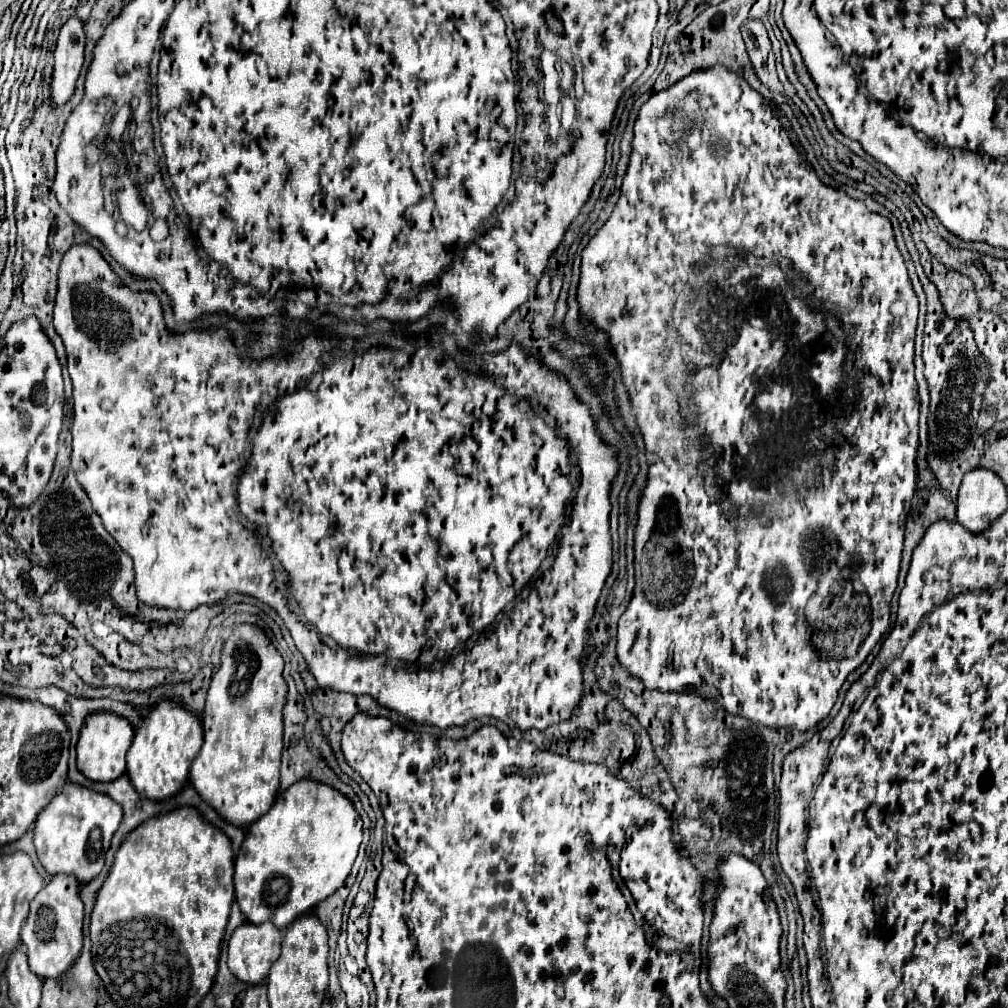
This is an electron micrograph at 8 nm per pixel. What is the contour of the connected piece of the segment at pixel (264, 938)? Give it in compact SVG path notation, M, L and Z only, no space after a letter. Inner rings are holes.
M240 924L228 942L228 968L230 972L246 982L264 982L270 966L280 954L282 932L272 924Z

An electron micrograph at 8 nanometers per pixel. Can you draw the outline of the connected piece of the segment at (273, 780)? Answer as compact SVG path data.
M236 624L224 640L220 654L220 668L216 670L204 704L202 728L204 744L190 766L190 782L204 802L214 806L228 822L236 826L250 826L266 810L270 810L280 786L280 758L282 758L282 710L286 706L286 682L282 678L284 660L270 644L264 630L252 624Z

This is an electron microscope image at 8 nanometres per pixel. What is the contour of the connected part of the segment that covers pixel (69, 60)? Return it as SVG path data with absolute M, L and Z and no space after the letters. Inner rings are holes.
M70 18L60 30L54 50L54 76L52 76L54 104L64 104L72 96L82 62L84 62L82 20Z

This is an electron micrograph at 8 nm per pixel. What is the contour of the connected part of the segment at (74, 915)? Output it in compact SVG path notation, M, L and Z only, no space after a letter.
M56 874L30 902L30 914L22 926L20 940L28 952L30 970L40 978L60 978L82 950L84 904L78 892L80 884L74 876Z

